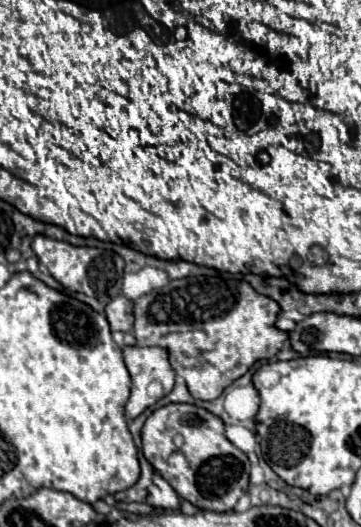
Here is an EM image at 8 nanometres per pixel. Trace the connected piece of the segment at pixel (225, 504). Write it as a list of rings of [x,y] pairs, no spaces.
[[[168,403],[160,409],[156,409],[142,427],[142,449],[144,457],[164,475],[164,479],[172,485],[172,489],[192,505],[204,511],[232,511],[236,501],[242,493],[248,489],[248,477],[250,477],[250,461],[244,451],[234,447],[226,435],[224,435],[224,423],[210,411],[188,405],[188,403]]]

